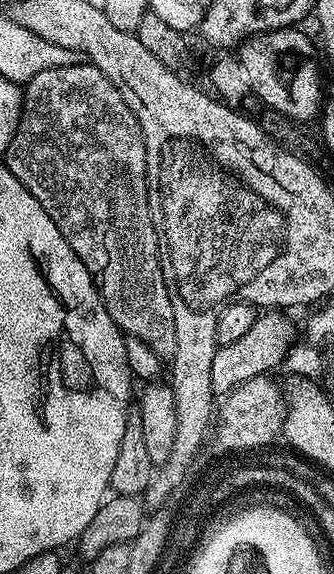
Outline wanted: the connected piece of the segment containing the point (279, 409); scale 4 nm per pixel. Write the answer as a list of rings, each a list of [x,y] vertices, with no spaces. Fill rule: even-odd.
[[[266,375],[247,379],[230,393],[224,394],[222,403],[215,413],[215,433],[217,441],[225,449],[257,449],[269,447],[278,440],[279,434],[285,428],[286,398],[283,389],[273,382],[272,376]]]

